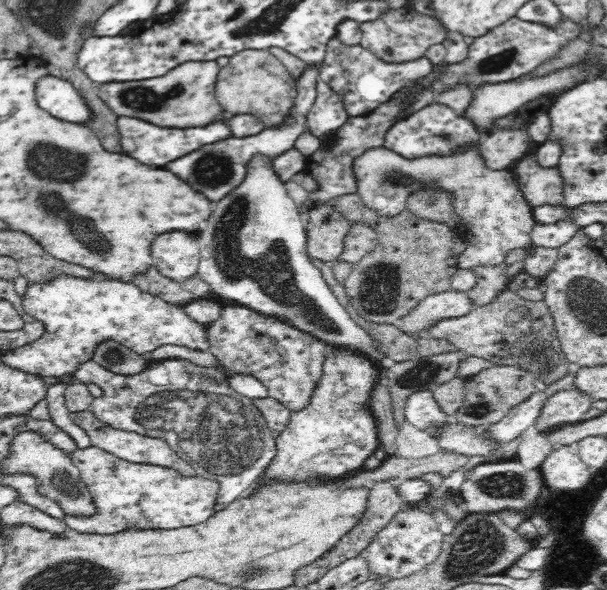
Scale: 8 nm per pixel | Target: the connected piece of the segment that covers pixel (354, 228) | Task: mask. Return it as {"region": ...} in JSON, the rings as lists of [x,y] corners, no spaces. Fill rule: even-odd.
{"region":[[[352,223],[347,236],[344,238],[342,254],[338,256],[340,262],[350,262],[354,265],[362,260],[378,245],[378,234],[368,223]]]}

